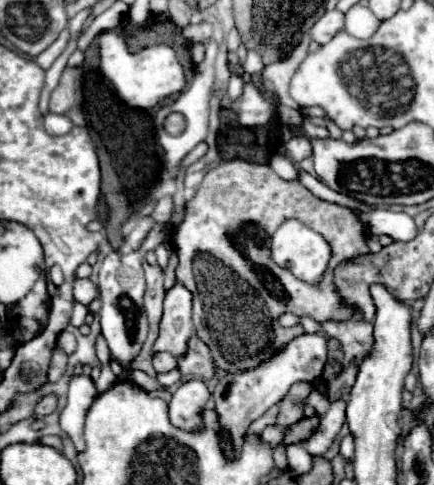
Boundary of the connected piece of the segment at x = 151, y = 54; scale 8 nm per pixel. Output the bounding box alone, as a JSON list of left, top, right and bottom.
[99,31,185,109]

